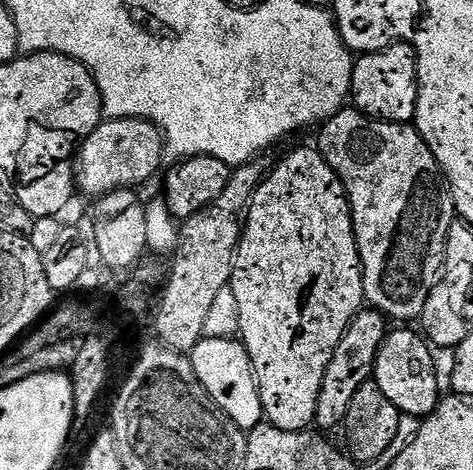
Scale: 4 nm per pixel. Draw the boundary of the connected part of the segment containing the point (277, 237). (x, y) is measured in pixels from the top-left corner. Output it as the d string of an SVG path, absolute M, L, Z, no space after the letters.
M313 146L310 147L298 147L295 151L288 152L275 167L269 168L268 174L258 184L254 196L250 199L250 206L244 215L242 239L234 254L234 268L229 285L232 293L236 293L236 305L240 309L238 335L254 366L254 376L258 382L258 392L260 393L265 422L272 424L276 429L284 429L285 431L305 431L315 426L316 401L320 397L322 382L334 356L336 345L340 345L340 337L344 337L344 333L350 328L351 321L364 307L362 262L356 245L354 222L350 212L350 203L346 200L346 190L340 177L332 169L332 165L328 165L328 161L324 161L322 152Z

